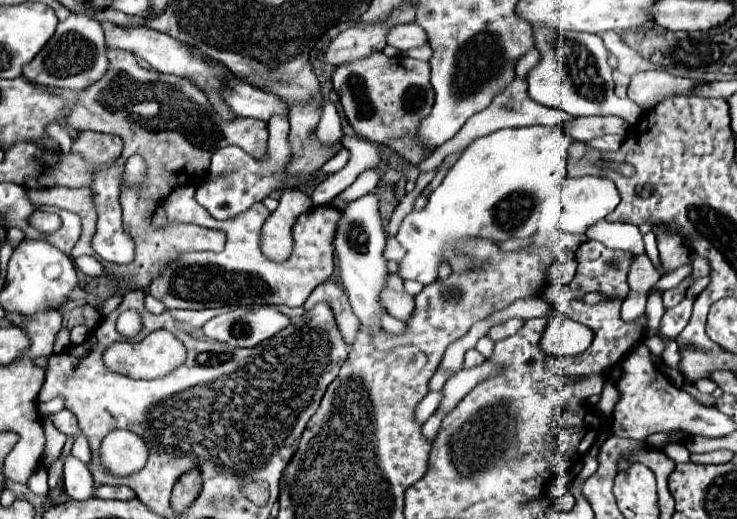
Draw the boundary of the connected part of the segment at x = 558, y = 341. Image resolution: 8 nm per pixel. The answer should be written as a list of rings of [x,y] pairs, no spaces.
[[[562,313],[548,317],[548,329],[542,335],[542,351],[554,357],[576,355],[590,347],[592,331],[586,325],[580,325],[572,319],[566,319]]]

